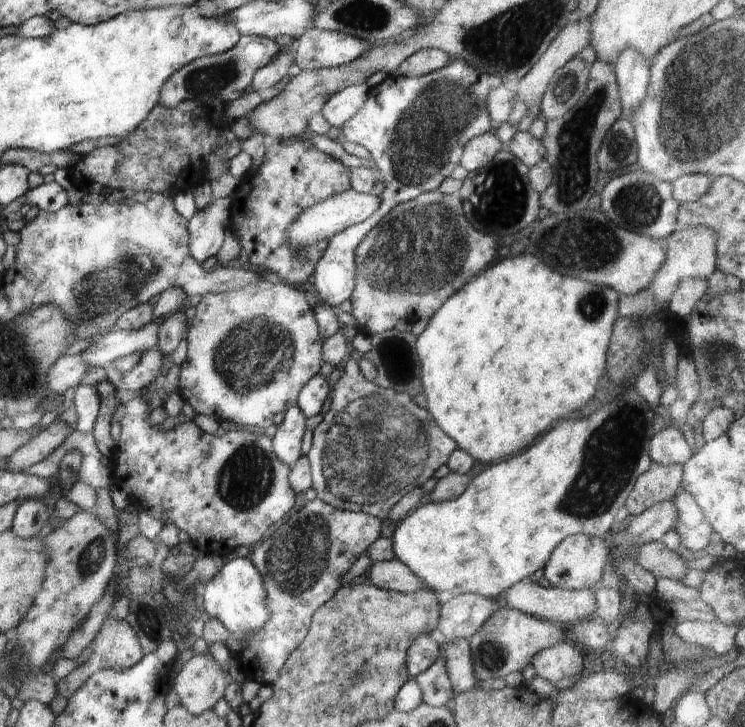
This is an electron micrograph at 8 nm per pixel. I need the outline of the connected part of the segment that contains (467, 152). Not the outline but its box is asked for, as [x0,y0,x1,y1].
[459,133,502,172]

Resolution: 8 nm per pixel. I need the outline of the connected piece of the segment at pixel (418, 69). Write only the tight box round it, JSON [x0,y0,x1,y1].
[396,48,451,77]

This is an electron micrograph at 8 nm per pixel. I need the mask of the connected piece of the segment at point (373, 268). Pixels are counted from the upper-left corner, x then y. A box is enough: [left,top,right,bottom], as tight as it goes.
[351,190,499,337]

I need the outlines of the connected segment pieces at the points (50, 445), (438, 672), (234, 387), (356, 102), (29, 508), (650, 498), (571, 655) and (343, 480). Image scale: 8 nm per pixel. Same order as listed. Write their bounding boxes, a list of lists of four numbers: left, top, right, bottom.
[[10,420,71,472],[413,654,456,708],[178,280,324,431],[320,83,369,128],[10,499,50,537],[625,463,683,516],[531,640,587,688],[307,357,458,521]]

